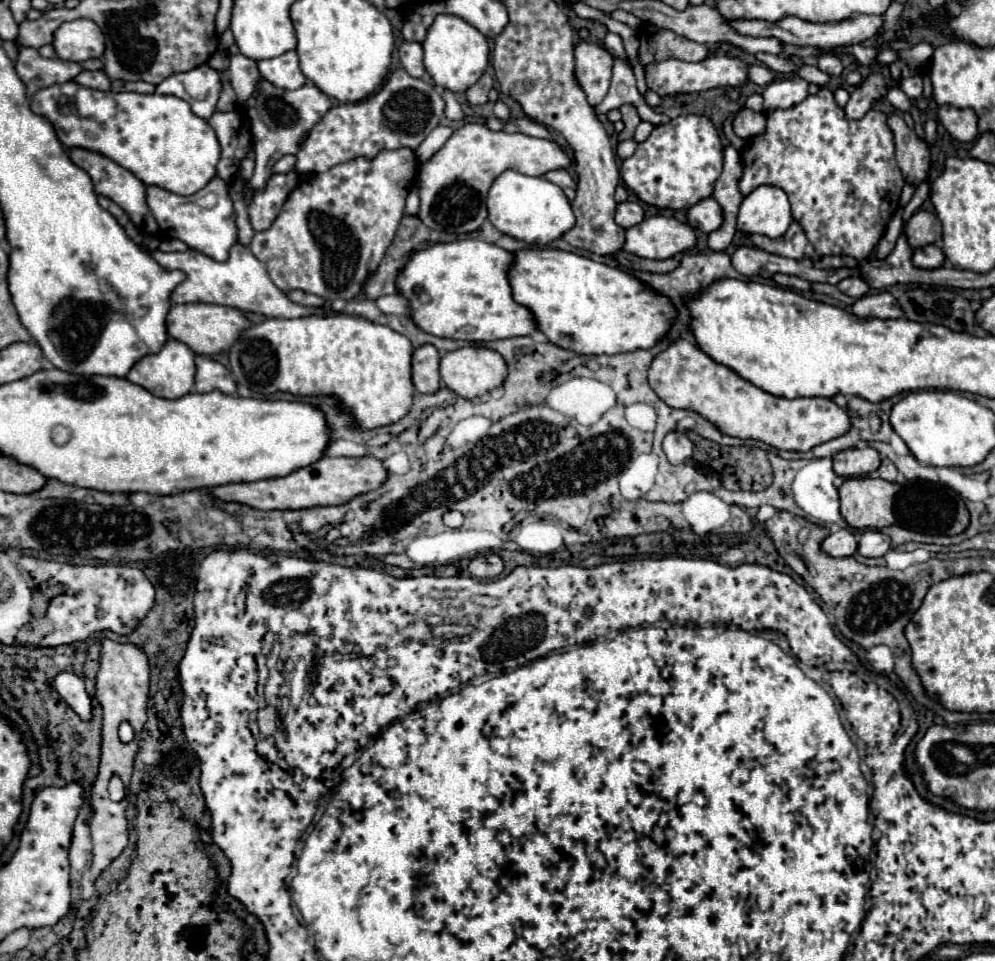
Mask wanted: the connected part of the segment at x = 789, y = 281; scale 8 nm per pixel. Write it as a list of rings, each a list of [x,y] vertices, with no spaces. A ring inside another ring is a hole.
[[[776,273],[774,275],[774,281],[782,287],[788,287],[788,289],[796,289],[796,291],[810,291],[810,283],[806,279],[800,279],[800,277],[792,277],[792,275],[782,275],[782,273]]]

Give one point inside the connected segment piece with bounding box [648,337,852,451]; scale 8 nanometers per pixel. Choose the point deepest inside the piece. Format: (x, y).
(684, 377)

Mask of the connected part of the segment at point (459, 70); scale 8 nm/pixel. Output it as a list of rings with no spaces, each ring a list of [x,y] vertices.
[[[438,15],[430,25],[426,39],[422,41],[422,47],[426,71],[430,73],[436,85],[450,91],[466,91],[480,79],[488,65],[490,49],[486,37],[478,29],[474,29],[474,25],[454,15]]]

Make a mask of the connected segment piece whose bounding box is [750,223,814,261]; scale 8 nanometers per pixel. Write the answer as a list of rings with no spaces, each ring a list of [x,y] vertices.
[[[792,223],[790,229],[780,237],[780,239],[770,239],[764,235],[752,235],[752,243],[768,253],[780,255],[780,257],[790,257],[790,259],[812,259],[814,257],[814,247],[806,239],[802,227],[798,223]]]

